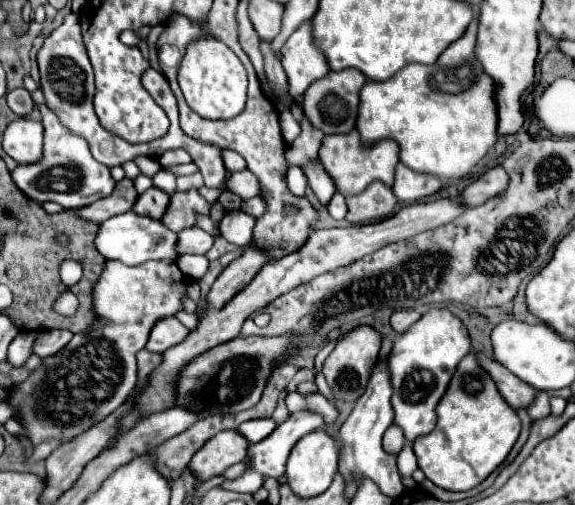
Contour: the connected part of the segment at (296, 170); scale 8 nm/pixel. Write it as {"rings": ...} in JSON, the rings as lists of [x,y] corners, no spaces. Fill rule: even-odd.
{"rings":[[[290,167],[288,171],[292,171],[292,173],[290,173],[290,191],[292,191],[294,195],[302,197],[302,195],[304,195],[304,189],[306,189],[306,185],[308,185],[304,171],[302,171],[300,167]]]}

